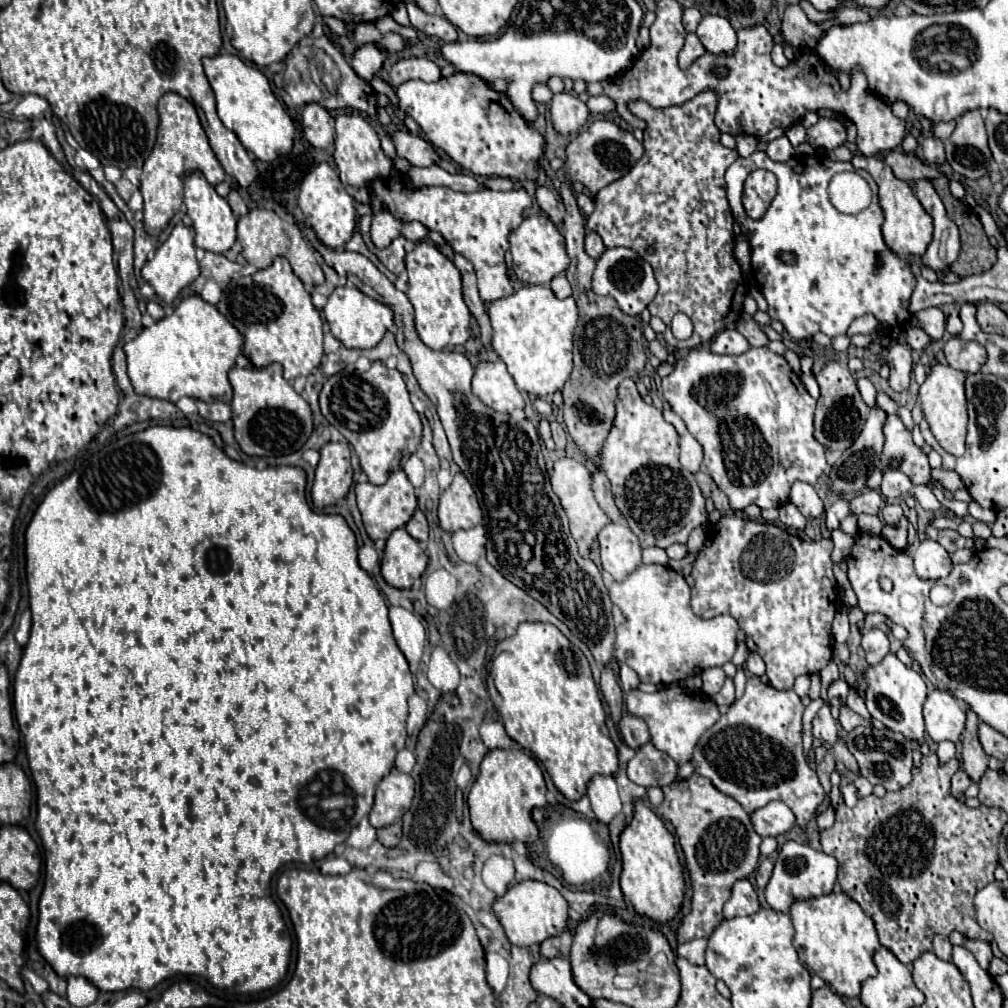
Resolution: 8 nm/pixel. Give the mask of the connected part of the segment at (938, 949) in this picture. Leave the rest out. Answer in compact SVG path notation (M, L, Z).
M934 936L934 954L946 962L950 962L952 956L952 944L946 936Z

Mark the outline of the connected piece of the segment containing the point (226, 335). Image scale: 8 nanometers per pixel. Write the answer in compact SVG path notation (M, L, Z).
M192 294L184 298L176 310L152 324L150 328L144 328L134 340L124 344L126 364L128 364L128 378L134 386L134 392L148 398L162 398L170 402L178 402L184 396L212 402L212 400L226 400L232 398L232 386L228 382L228 370L236 364L236 356L242 352L244 340L240 340L240 332L216 312L216 306L204 302L198 294Z

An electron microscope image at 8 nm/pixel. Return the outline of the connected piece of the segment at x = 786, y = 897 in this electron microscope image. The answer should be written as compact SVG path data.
M788 840L778 852L778 858L774 862L774 872L766 886L766 902L780 912L788 912L792 900L828 894L834 888L836 872L838 872L836 858L824 854L822 850L814 850L808 844L798 844L794 840Z

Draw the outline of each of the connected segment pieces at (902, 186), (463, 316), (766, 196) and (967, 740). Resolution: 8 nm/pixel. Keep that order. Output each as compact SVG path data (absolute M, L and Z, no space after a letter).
M856 156L852 160L854 168L864 168L878 184L880 188L880 204L882 204L882 210L886 214L886 220L882 224L882 234L884 234L884 242L888 244L888 248L898 254L898 256L922 256L928 248L928 244L932 242L932 218L930 214L922 208L922 204L918 202L916 194L912 192L912 188L908 186L908 182L904 180L898 180L890 166L878 158L878 156Z
M422 240L410 254L406 254L408 272L408 300L414 306L414 322L420 340L434 348L444 350L452 346L462 346L470 338L470 310L462 298L460 272L434 244Z
M754 170L748 180L746 180L746 186L744 186L744 208L746 208L746 214L754 220L760 220L768 210L770 206L770 197L774 197L777 193L777 179L772 172L768 170Z
M966 708L966 728L962 734L962 744L964 744L962 750L964 770L968 772L972 782L978 782L988 768L988 756L978 740L978 716L970 708Z

